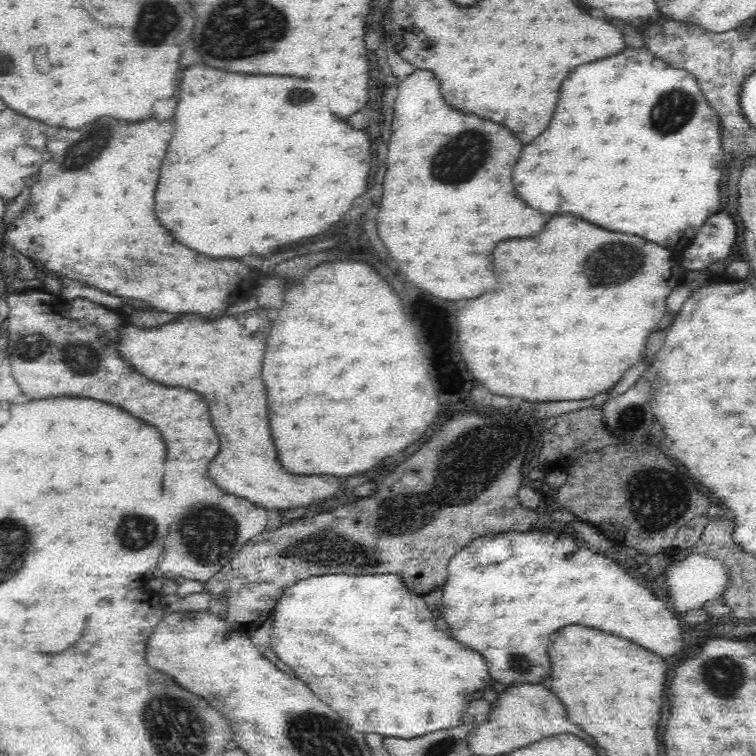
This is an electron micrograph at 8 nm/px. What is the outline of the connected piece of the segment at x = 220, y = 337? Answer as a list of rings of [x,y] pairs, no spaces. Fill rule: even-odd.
[[[246,311],[234,317],[225,317],[214,322],[204,322],[200,316],[186,316],[176,324],[158,328],[158,330],[144,330],[128,326],[120,330],[120,354],[126,358],[134,370],[140,372],[152,380],[160,382],[162,386],[176,386],[194,390],[208,402],[212,426],[216,430],[216,436],[220,440],[220,454],[210,462],[208,466],[208,478],[226,494],[234,494],[238,498],[244,498],[252,502],[254,506],[264,510],[276,508],[286,510],[294,508],[296,512],[306,511],[306,506],[318,504],[322,500],[334,498],[334,494],[340,490],[340,482],[336,476],[292,476],[288,474],[276,456],[276,446],[270,432],[268,422],[268,404],[266,404],[266,390],[260,380],[262,372],[262,358],[264,358],[264,346],[268,338],[271,314],[261,311]],[[246,324],[252,324],[250,328],[256,328],[254,332],[246,330]]]

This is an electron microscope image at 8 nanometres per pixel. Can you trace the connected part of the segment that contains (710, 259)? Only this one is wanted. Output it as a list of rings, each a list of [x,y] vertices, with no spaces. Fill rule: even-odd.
[[[721,211],[712,216],[700,232],[690,241],[682,254],[682,266],[686,270],[706,270],[717,260],[730,257],[736,242],[736,222],[730,212]]]

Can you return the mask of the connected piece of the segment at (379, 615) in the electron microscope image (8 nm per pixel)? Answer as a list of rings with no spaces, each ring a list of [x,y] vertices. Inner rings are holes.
[[[326,574],[296,582],[273,608],[270,644],[276,656],[356,732],[374,732],[386,738],[416,738],[436,730],[454,728],[470,702],[484,698],[490,676],[484,658],[458,646],[434,626],[434,614],[422,596],[412,594],[400,574],[346,576]]]

